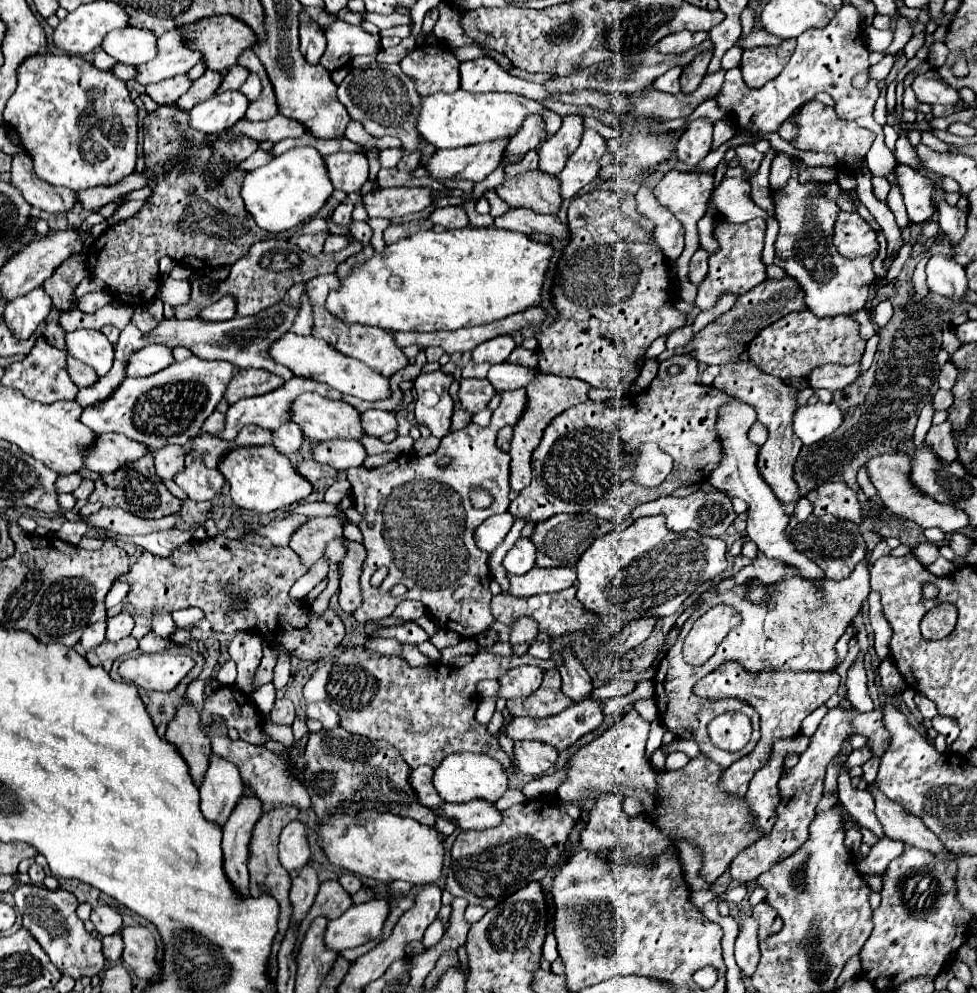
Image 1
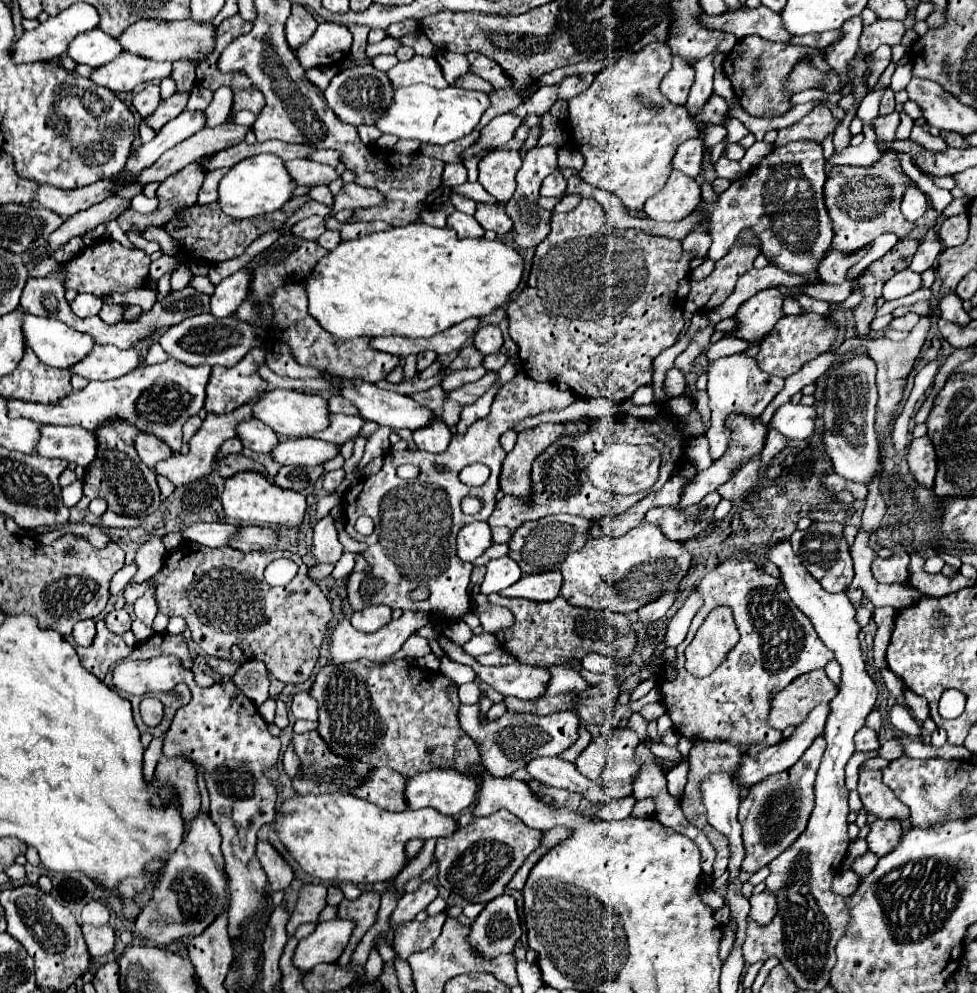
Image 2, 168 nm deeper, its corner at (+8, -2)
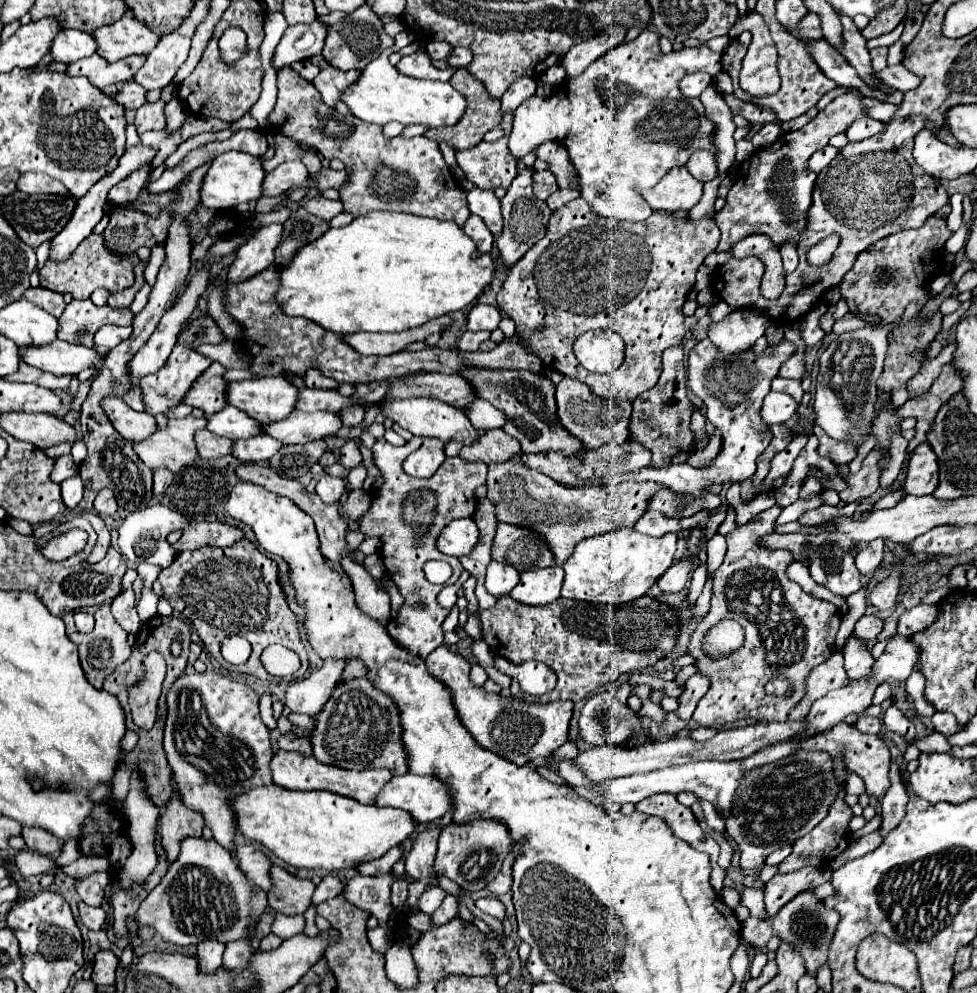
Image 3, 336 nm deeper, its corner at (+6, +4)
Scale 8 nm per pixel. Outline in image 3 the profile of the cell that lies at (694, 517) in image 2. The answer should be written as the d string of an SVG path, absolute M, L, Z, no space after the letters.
M647 511L637 523L635 523L635 529L639 533L645 533L645 535L651 535L651 537L663 537L671 531L679 533L681 527L679 527L679 521L677 519L669 519L657 511Z

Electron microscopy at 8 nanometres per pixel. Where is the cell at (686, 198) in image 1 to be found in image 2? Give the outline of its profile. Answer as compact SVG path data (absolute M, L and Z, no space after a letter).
M671 171L667 185L647 199L643 211L655 221L681 221L701 203L701 187L695 179Z

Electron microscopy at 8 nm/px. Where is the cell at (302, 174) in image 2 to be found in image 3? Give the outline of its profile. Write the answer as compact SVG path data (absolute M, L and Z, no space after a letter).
M299 159L289 161L289 163L281 163L269 175L265 175L263 185L261 185L261 189L263 189L261 195L265 195L265 197L283 195L291 189L301 187L307 181L307 177L309 177L309 171Z

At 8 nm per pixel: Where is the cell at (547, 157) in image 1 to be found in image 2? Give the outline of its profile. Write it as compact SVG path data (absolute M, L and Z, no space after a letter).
M545 145L545 147L533 147L533 149L529 149L525 153L523 167L517 173L517 191L515 191L515 197L505 203L505 211L513 219L513 229L517 233L515 241L517 241L519 249L537 247L547 237L547 233L549 233L551 211L541 209L537 205L537 197L539 197L541 181L557 169L557 151L559 151L559 147L555 147L555 145Z

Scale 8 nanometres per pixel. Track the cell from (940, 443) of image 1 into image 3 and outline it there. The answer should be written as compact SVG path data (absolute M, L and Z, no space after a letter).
M921 443L909 461L909 475L905 481L907 495L931 495L939 485L939 465L929 443Z

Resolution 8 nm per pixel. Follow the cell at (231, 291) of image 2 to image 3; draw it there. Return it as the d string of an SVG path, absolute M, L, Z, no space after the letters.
M273 223L273 225L265 225L257 229L255 235L237 249L237 257L233 265L229 267L227 281L239 283L241 279L255 275L257 271L271 267L275 261L275 249L281 241L281 235L283 235L281 223Z

